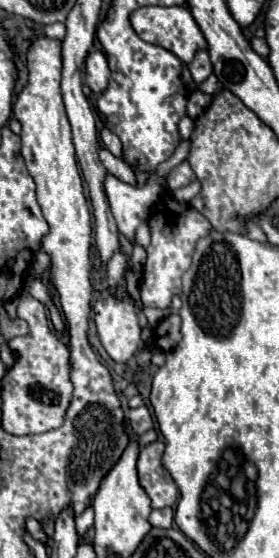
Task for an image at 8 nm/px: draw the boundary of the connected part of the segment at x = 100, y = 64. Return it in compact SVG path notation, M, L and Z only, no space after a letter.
M92 50L86 58L86 76L84 76L86 86L100 94L106 90L108 82L110 82L110 70L108 70L108 60L104 56L104 52L100 50Z

